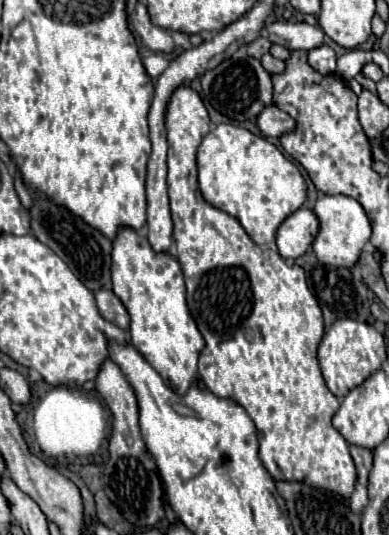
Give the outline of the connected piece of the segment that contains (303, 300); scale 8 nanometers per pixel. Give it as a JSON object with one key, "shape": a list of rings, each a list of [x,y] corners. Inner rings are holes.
{"shape":[[[178,87],[166,111],[168,131],[168,197],[174,223],[178,261],[188,289],[188,309],[206,341],[198,359],[202,383],[220,397],[236,399],[256,425],[258,455],[274,479],[306,481],[314,487],[350,497],[356,483],[354,461],[344,437],[332,427],[338,399],[328,391],[318,367],[316,349],[324,335],[318,301],[307,283],[304,269],[284,261],[276,251],[256,245],[232,215],[204,201],[196,177],[196,149],[210,131],[210,117],[200,95],[190,87]]]}

